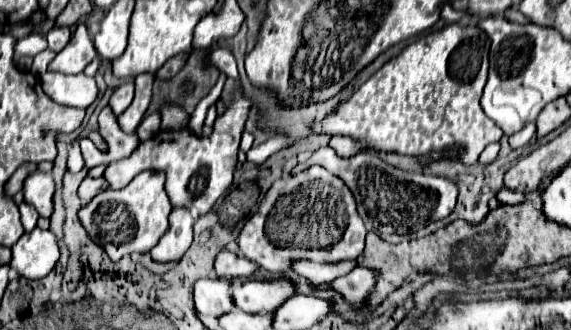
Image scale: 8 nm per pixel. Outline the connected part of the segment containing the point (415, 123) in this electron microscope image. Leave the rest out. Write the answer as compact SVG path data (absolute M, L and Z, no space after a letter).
M450 24L442 30L430 32L428 36L422 36L416 42L408 44L398 56L394 56L378 72L374 72L344 104L338 104L328 116L324 116L324 120L314 122L308 128L316 134L342 134L360 140L364 138L376 148L406 156L420 156L432 150L444 150L454 144L464 144L466 154L462 160L466 164L474 164L480 152L488 144L498 142L504 134L490 118L486 118L480 108L482 88L488 78L488 52L490 40L478 26Z

